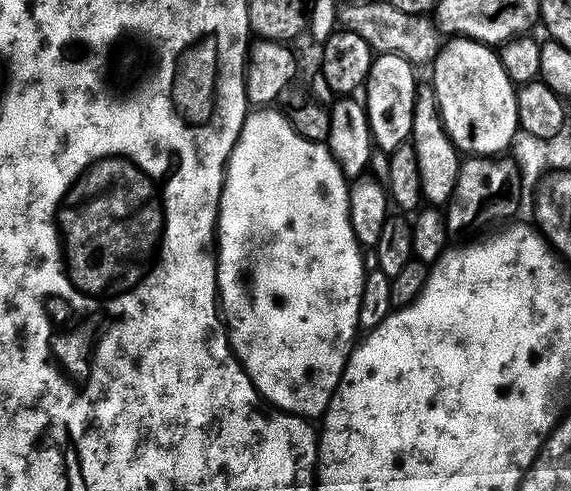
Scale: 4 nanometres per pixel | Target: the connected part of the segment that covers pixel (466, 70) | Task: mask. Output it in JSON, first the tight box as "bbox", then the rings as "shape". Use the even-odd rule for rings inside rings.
{"bbox":[431,37,522,157],"shape":[[[457,37],[440,48],[437,58],[431,63],[431,68],[431,82],[437,94],[437,104],[441,110],[441,119],[445,123],[445,132],[457,146],[458,152],[469,157],[504,156],[512,148],[513,139],[522,128],[517,104],[518,88],[507,77],[507,69],[503,69],[500,54],[492,46],[476,43],[473,39]]]}

